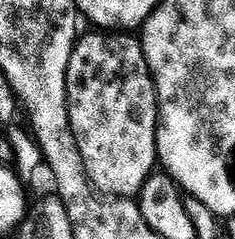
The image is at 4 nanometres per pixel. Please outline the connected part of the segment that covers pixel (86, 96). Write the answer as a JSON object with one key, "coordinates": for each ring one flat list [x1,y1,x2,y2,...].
{"coordinates":[[93,32,80,39,69,57,65,101,69,104,69,131,80,154,83,173,98,195,113,200,133,200,154,173,157,161,157,98,145,65,141,44,125,32]]}

